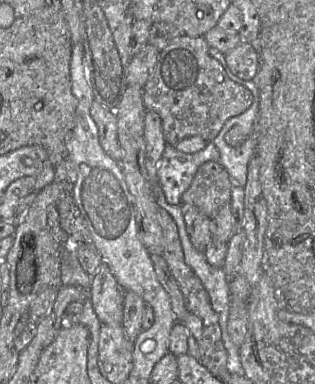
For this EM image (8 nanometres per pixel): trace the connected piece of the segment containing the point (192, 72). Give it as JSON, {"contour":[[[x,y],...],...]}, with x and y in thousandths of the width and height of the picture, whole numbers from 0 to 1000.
{"contour":[[[581,89],[508,133],[489,185],[454,229],[454,266],[467,289],[495,292],[511,305],[524,367],[552,383],[610,354],[673,370],[724,310],[768,297],[794,279],[800,245],[724,203],[702,167],[663,141],[663,117],[648,96]]]}

